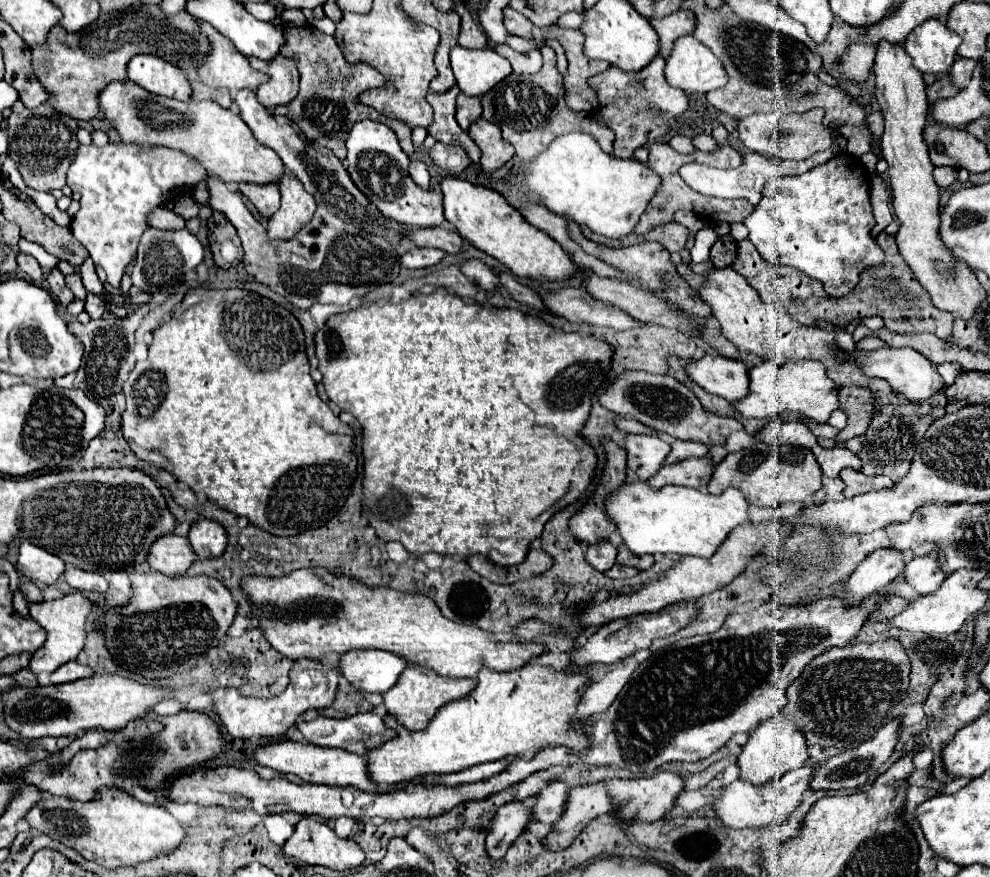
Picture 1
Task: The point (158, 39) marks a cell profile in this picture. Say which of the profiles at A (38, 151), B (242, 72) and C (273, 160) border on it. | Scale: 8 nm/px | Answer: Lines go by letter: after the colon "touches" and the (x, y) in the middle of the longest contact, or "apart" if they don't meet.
A: touches (62, 113)
B: touches (206, 42)
C: touches (100, 91)

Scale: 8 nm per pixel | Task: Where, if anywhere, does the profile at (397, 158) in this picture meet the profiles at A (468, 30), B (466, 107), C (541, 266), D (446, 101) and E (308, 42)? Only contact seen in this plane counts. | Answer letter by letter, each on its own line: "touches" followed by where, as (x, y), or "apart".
A: apart
B: apart
C: touches (441, 200)
D: apart
E: touches (382, 123)

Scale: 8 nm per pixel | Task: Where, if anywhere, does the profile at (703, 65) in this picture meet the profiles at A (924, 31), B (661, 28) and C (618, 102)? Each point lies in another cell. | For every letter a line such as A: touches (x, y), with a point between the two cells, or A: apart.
A: apart
B: touches (676, 40)
C: touches (670, 83)

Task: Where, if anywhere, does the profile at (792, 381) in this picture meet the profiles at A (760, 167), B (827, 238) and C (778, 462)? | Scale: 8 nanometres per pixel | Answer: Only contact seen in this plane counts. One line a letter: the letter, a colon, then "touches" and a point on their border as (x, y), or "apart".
A: apart
B: apart
C: apart

